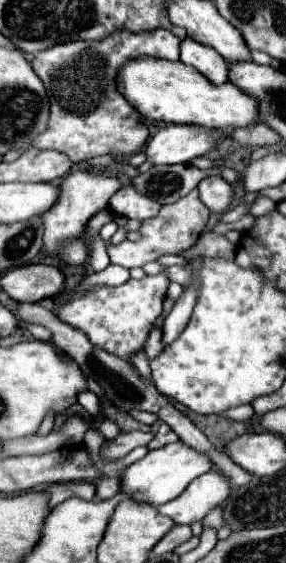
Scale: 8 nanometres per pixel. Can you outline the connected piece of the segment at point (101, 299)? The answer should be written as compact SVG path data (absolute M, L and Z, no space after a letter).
M161 271L157 275L145 275L141 281L129 279L119 287L95 287L87 293L71 297L65 303L55 305L55 313L61 321L85 331L91 337L93 345L129 361L131 353L143 349L149 329L161 313L161 303L167 293L167 287L169 277L165 275L165 271Z

